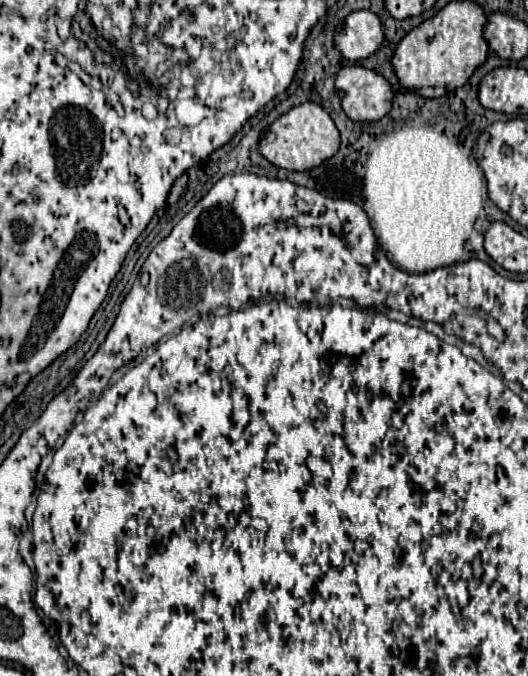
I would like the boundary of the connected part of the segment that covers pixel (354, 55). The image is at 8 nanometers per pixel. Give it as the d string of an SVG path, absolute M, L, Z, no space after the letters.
M353 11L345 17L345 29L335 35L337 51L349 59L359 61L373 55L383 43L383 29L379 17L371 11Z

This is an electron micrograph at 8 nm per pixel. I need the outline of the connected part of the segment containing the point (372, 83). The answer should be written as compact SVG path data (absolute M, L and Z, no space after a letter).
M343 67L335 77L335 89L343 93L341 107L351 121L373 123L391 109L389 83L365 67Z

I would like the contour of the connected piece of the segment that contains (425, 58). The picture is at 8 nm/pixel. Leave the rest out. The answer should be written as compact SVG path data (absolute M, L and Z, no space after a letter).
M453 1L445 5L431 19L409 31L391 57L391 67L399 79L399 85L407 91L415 91L419 97L435 99L465 85L471 73L485 61L487 43L483 41L485 13L471 1Z

